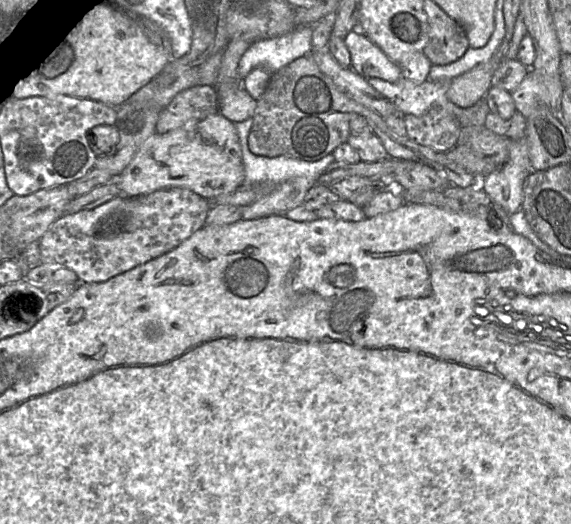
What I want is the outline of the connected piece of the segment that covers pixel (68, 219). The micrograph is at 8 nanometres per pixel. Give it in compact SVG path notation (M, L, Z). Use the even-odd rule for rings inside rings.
M186 188L163 189L152 192L148 195L135 198L120 196L108 201L107 203L93 210L80 211L78 213L70 215L63 215L60 219L54 222L52 226L44 233L44 235L38 240L41 265L66 267L76 273L76 275L78 276L78 283L90 284L105 282L139 265L145 264L153 259L156 259L157 257L176 248L184 240L190 237L194 232L200 230L205 226L205 220L210 209L211 204L208 200L200 197L198 194Z

